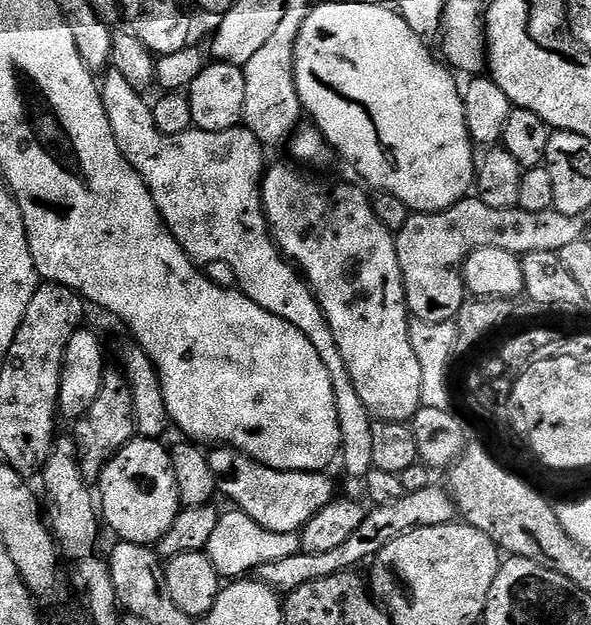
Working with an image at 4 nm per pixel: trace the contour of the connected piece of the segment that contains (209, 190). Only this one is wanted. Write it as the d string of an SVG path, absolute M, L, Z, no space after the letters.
M106 70L103 78L100 80L99 90L103 109L107 109L107 121L111 121L111 133L115 133L115 141L123 157L127 157L127 161L139 173L139 177L143 177L175 241L183 245L189 258L198 265L211 261L224 261L231 265L231 269L235 269L237 287L244 295L251 297L255 305L267 309L267 313L275 313L275 317L283 317L283 321L295 325L295 329L299 329L299 333L303 333L303 337L307 337L307 341L315 345L323 365L327 365L327 373L335 389L335 405L341 434L339 463L342 463L346 473L354 475L357 481L364 480L368 471L374 470L371 461L370 420L367 418L363 401L359 401L359 393L355 393L347 373L347 365L339 353L339 345L335 345L335 337L331 333L329 322L325 320L323 309L317 304L313 288L296 266L282 255L269 233L269 222L265 220L265 210L261 204L261 180L267 170L261 142L244 125L223 129L219 133L190 129L178 135L161 135L153 124L152 106L141 100L144 99L142 92L131 89L131 85L127 85L127 81L123 81L123 76L115 70Z

